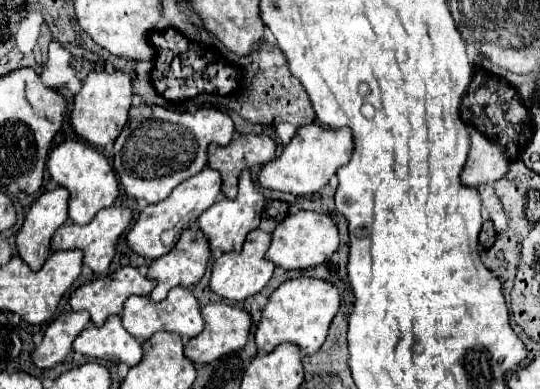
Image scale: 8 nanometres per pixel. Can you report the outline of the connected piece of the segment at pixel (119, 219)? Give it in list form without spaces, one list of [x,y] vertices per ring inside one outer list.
[[[111,206],[111,208],[105,208],[105,210],[99,210],[97,216],[85,224],[85,226],[79,226],[79,224],[63,224],[61,228],[57,228],[57,232],[53,234],[53,240],[51,240],[51,250],[71,250],[71,248],[81,248],[85,252],[85,258],[83,262],[97,274],[105,274],[113,256],[117,254],[117,242],[121,238],[121,234],[129,228],[131,224],[131,218],[133,218],[133,210],[129,208],[123,208],[123,206]]]

